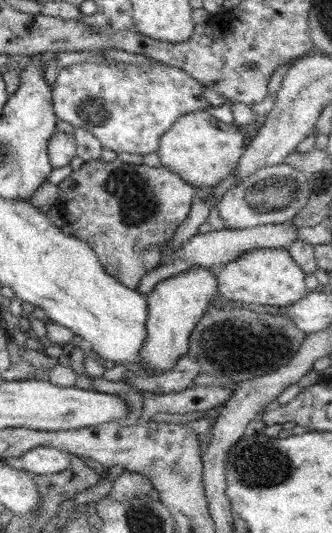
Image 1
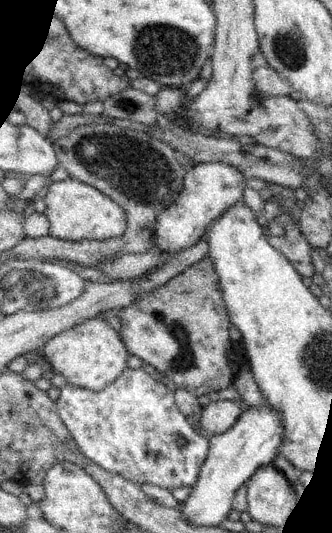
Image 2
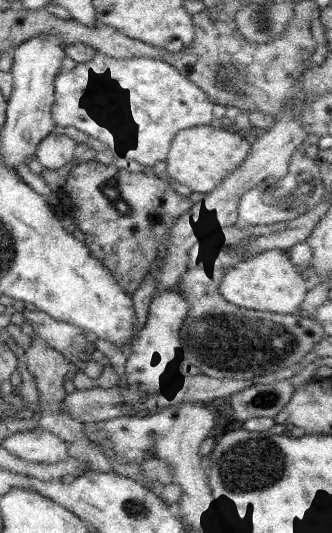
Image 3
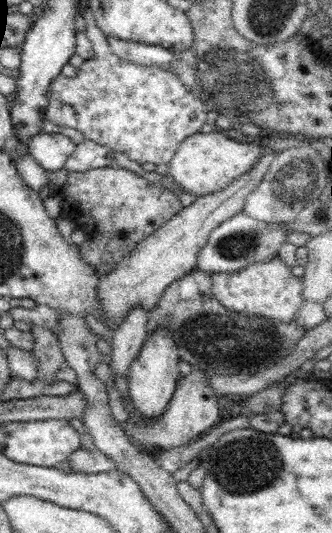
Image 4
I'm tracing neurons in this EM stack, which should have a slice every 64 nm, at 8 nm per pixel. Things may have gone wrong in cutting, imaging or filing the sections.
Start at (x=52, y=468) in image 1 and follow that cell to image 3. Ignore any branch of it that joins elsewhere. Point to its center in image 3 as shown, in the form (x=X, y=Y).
(x=37, y=445)

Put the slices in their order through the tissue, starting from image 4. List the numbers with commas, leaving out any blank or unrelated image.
4, 3, 2, 1

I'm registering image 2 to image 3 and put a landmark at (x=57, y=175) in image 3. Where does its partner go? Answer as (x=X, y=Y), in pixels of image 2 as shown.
(x=229, y=394)

